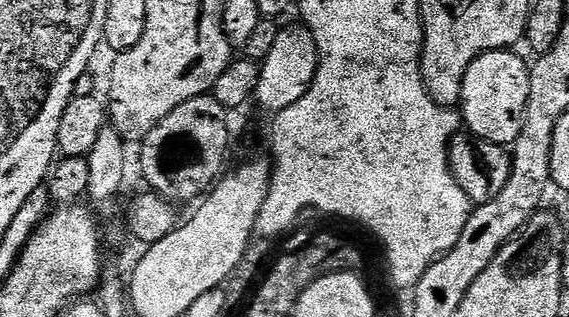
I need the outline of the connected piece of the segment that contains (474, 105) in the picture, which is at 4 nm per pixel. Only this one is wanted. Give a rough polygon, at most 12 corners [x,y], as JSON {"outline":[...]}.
{"outline":[[486,51],[464,73],[469,134],[513,145],[531,64]]}

